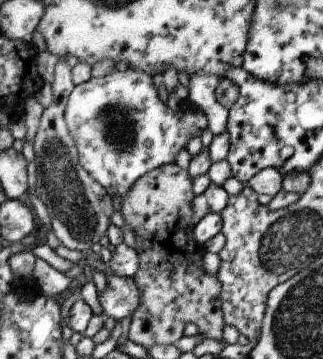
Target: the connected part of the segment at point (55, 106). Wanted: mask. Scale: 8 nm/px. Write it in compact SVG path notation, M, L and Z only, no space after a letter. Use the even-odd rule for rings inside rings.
M66 55L58 56L54 65L54 79L52 79L52 101L48 103L48 107L44 107L40 115L38 131L34 135L34 165L36 165L36 183L35 196L46 206L48 219L50 220L51 231L56 239L68 250L76 250L86 252L100 238L106 234L108 225L110 225L110 217L113 212L111 197L107 194L106 189L101 187L78 163L78 155L76 153L74 141L66 129L66 123L63 119L63 110L66 106L66 99L72 92L74 85L72 84L70 67L66 64Z

